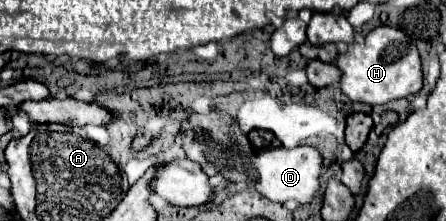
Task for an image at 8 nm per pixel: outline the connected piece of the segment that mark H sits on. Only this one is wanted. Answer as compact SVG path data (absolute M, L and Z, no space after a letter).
M376 26L366 35L364 44L350 44L344 54L338 54L334 64L342 72L342 92L354 102L364 102L370 106L386 104L390 100L412 96L422 88L418 48L402 30L392 26Z

